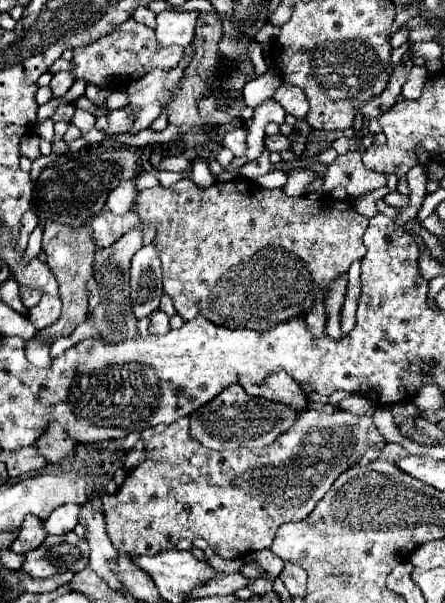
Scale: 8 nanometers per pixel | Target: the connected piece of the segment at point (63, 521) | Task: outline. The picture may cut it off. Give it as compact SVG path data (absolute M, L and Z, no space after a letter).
M62 504L44 520L44 530L48 534L54 534L54 536L68 534L68 532L72 532L76 528L78 514L80 514L80 506L76 506L76 504Z

